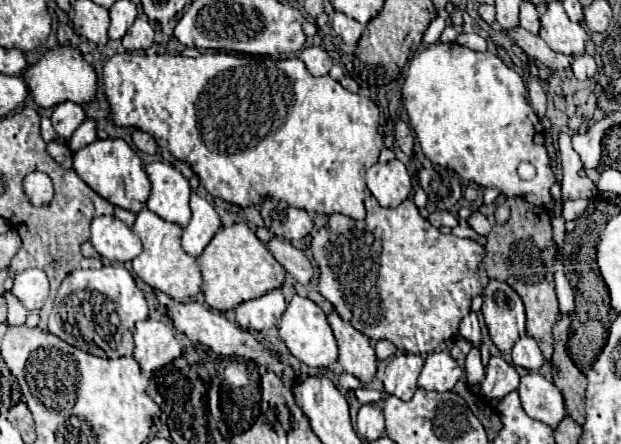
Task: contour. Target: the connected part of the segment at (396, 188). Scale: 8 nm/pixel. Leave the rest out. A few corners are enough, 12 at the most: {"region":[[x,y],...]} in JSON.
{"region":[[398,159],[372,165],[366,185],[382,207],[398,207],[412,189]]}

